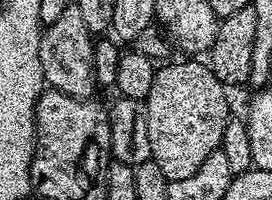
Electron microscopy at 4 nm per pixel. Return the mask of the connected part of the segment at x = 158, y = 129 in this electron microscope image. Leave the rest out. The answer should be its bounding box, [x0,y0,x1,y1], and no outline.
[143,60,230,182]

